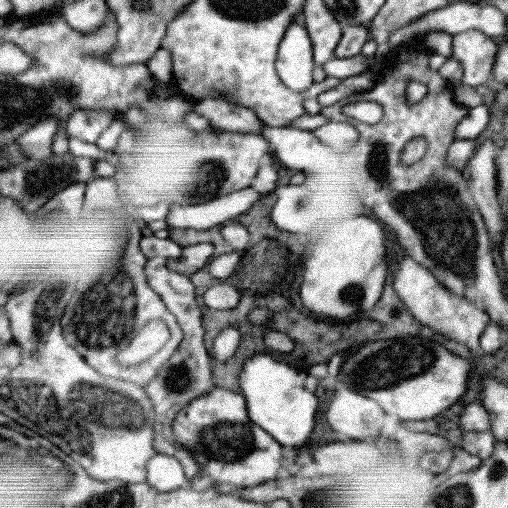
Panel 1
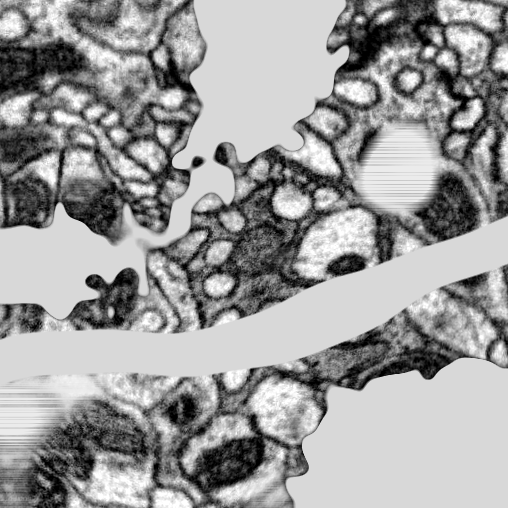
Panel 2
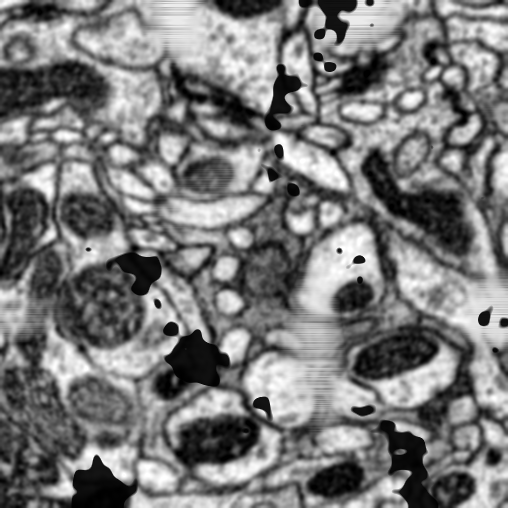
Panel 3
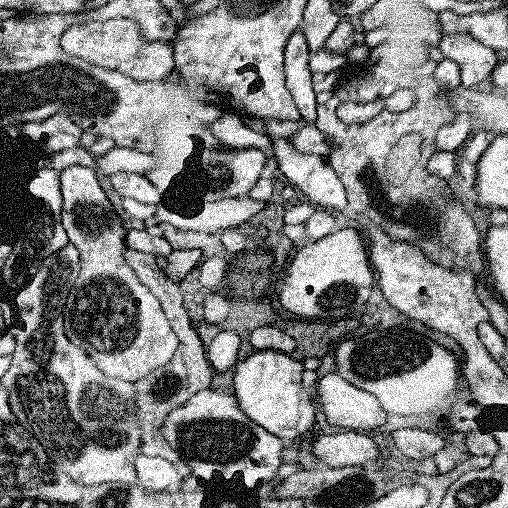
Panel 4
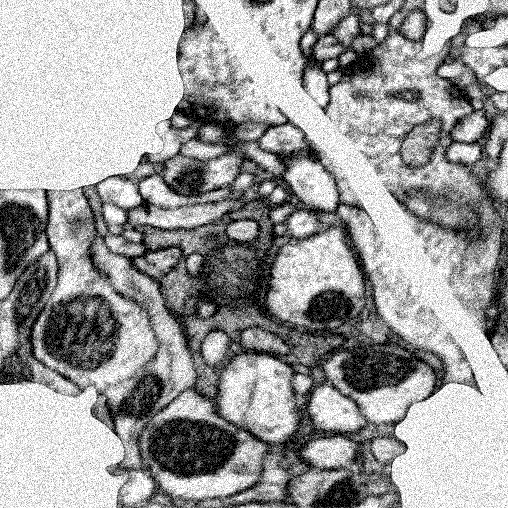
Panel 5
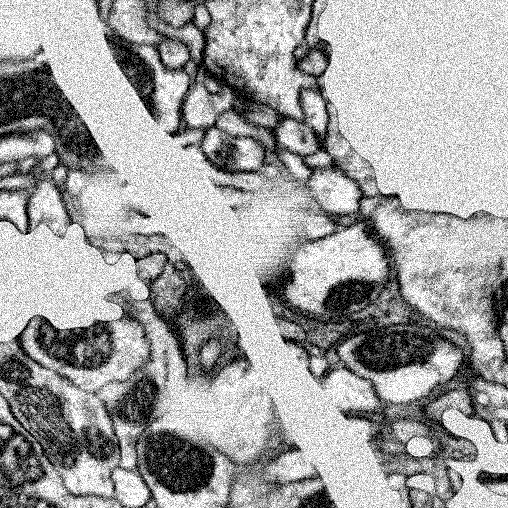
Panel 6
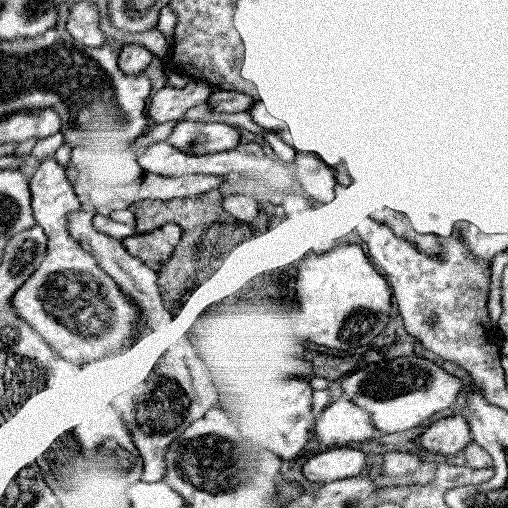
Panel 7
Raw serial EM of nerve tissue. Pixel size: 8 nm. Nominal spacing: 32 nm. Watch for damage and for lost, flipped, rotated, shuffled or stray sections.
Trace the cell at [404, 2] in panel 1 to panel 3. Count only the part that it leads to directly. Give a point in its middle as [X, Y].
[404, 2]

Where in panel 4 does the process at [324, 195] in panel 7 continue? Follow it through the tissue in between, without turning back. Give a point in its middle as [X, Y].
[324, 189]

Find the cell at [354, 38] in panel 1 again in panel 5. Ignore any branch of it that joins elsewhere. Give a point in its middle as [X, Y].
[351, 28]

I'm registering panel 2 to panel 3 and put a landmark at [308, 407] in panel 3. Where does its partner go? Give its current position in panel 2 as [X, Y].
[309, 424]

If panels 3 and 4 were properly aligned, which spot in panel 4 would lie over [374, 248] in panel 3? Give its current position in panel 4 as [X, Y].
[365, 252]

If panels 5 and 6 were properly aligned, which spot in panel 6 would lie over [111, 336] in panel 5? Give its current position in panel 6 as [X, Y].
[107, 341]

